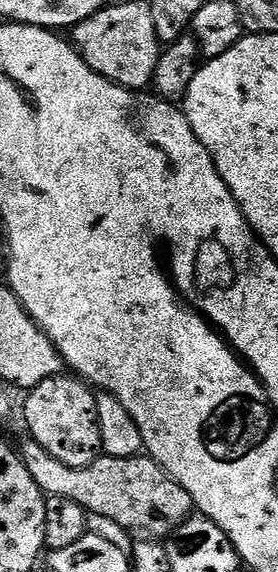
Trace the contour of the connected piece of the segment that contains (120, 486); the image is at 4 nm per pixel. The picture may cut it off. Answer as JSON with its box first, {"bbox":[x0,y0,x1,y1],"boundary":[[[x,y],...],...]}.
{"bbox":[20,437,195,540],"boundary":[[[32,437],[25,439],[26,443],[20,446],[22,463],[28,468],[28,476],[36,480],[36,484],[47,496],[64,496],[64,500],[76,500],[80,508],[84,508],[87,514],[96,516],[108,516],[108,520],[116,520],[120,528],[129,530],[138,536],[145,536],[151,540],[162,540],[174,533],[174,529],[181,522],[191,517],[195,509],[194,501],[184,492],[184,488],[175,478],[166,473],[164,467],[149,456],[135,456],[133,458],[108,458],[99,456],[95,462],[84,468],[68,468],[52,456],[52,452],[44,452],[40,444]]]}

